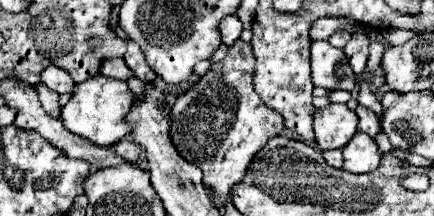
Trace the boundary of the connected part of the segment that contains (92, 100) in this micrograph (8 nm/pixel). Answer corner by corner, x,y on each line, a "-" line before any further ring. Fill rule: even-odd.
94,76
82,84
76,86
76,92
72,94
70,102
62,108
62,122
72,132
86,140
90,140
96,146
114,146
124,136
132,132
132,124
124,122
128,112
132,110
136,98
130,92
128,84
122,80
114,80
108,76

